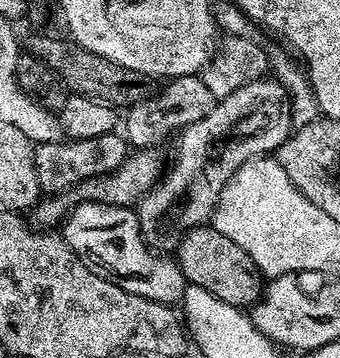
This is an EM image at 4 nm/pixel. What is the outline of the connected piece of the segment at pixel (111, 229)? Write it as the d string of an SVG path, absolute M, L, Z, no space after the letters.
M80 201L77 206L77 209L75 206L67 214L62 225L62 236L64 242L74 251L74 255L82 259L87 269L94 271L94 275L102 275L106 280L113 281L126 291L137 293L163 305L175 306L181 300L186 286L182 271L171 256L153 251L148 242L141 237L139 219L131 208L122 205L103 205L97 201Z

